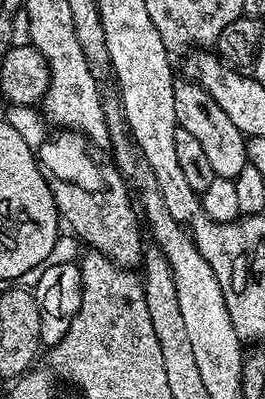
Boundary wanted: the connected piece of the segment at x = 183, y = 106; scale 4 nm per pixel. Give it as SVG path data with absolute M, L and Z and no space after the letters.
M183 79L175 83L174 97L179 128L188 130L188 134L194 135L200 141L200 147L203 148L208 162L212 165L215 176L235 180L240 170L244 170L244 166L248 163L246 159L247 137L243 136L236 122L232 122L232 118L224 114L224 110L216 102L216 98L208 94L208 90L204 90L193 80Z

